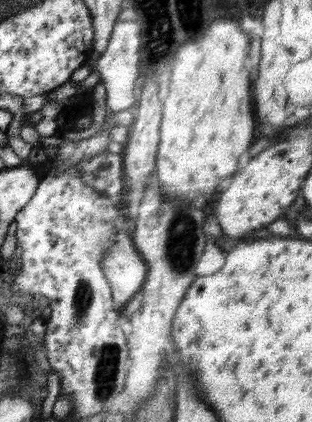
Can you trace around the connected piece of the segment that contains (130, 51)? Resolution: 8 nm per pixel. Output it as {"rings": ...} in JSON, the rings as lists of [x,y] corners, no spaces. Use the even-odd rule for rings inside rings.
{"rings":[[[116,21],[105,53],[97,60],[100,80],[107,90],[108,112],[127,110],[135,104],[136,82],[139,74],[139,50],[141,48],[141,26],[137,21]]]}

